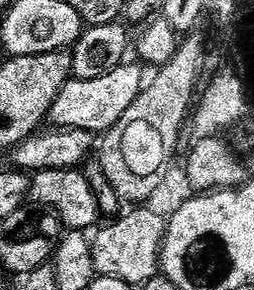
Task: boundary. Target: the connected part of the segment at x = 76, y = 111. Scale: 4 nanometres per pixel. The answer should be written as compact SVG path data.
M129 66L116 67L114 71L107 73L107 77L95 77L95 81L70 78L59 97L55 97L55 105L51 105L49 110L48 122L57 129L94 133L104 133L116 127L123 113L131 109L131 105L141 96L143 90L140 71L142 68Z

